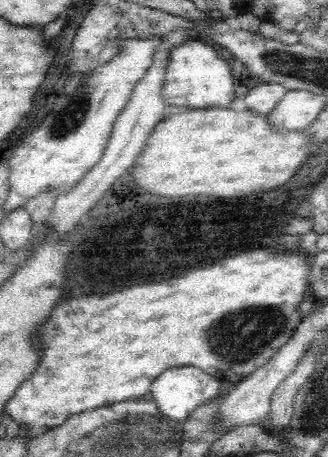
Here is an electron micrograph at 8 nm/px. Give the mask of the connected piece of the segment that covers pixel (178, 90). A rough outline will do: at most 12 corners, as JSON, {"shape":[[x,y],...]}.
{"shape":[[192,38],[173,47],[161,91],[168,105],[226,109],[230,67]]}

